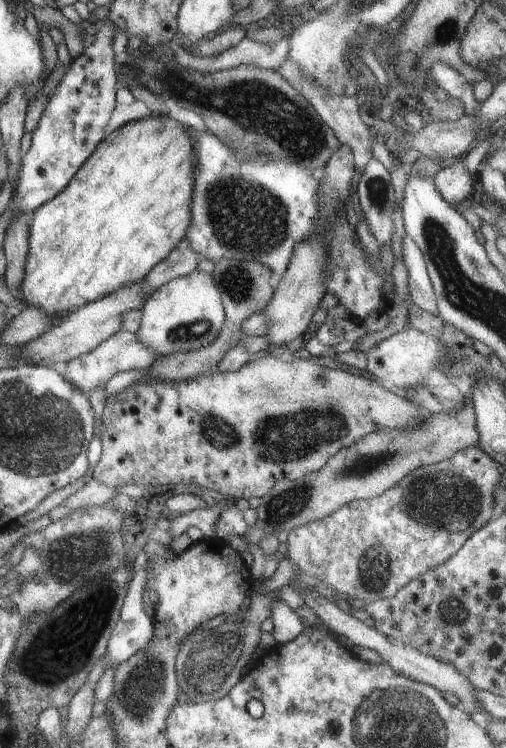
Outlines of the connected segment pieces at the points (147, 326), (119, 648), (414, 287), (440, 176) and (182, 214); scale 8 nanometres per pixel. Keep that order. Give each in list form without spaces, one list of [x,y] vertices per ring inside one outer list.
[[[192,271],[159,286],[147,297],[140,312],[135,336],[160,357],[187,353],[211,344],[225,324],[225,310],[219,292],[210,274],[202,271]]]
[[[139,556],[136,569],[129,580],[129,586],[125,600],[121,606],[117,624],[113,626],[113,632],[107,644],[107,650],[103,656],[105,658],[105,669],[111,666],[119,665],[121,662],[130,659],[133,654],[137,654],[139,650],[147,648],[147,644],[153,644],[153,619],[145,616],[143,610],[142,592],[144,591],[143,584],[145,584],[145,576],[147,576],[147,568],[145,568],[142,556]]]
[[[407,236],[401,238],[401,258],[409,274],[409,296],[411,302],[417,304],[421,310],[439,316],[437,310],[437,298],[433,292],[431,280],[427,275],[425,262],[415,242]]]
[[[465,155],[453,158],[447,168],[441,168],[433,175],[433,182],[441,198],[454,208],[457,204],[465,203],[470,193],[477,189],[471,179],[471,172],[465,167]]]
[[[166,115],[155,116],[155,118],[143,118],[143,120],[135,120],[135,122],[127,122],[123,126],[119,126],[117,130],[113,130],[111,134],[107,134],[105,138],[95,146],[95,149],[89,157],[71,178],[71,181],[55,194],[54,198],[47,200],[41,206],[37,206],[28,218],[28,246],[27,258],[25,258],[25,268],[23,268],[23,278],[21,278],[21,286],[19,286],[19,300],[28,306],[35,306],[45,314],[53,316],[65,315],[71,311],[77,310],[87,302],[95,301],[101,296],[111,294],[113,290],[119,290],[121,286],[133,284],[142,280],[155,264],[158,264],[167,257],[175,246],[183,239],[183,234],[189,226],[189,208],[191,208],[191,186],[193,186],[193,150],[191,150],[191,138],[185,132],[185,127],[179,122],[171,120]]]

